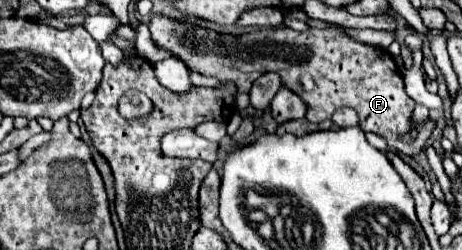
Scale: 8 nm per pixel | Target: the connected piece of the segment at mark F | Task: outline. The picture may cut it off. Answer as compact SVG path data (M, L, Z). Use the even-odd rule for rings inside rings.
M154 16L150 22L150 32L152 40L158 46L170 50L188 68L214 76L220 82L232 80L238 86L238 92L250 92L252 82L258 76L266 72L278 72L282 84L286 84L292 92L300 94L300 98L304 98L304 102L308 104L306 118L310 122L322 122L326 118L332 118L334 110L350 106L358 112L360 128L364 132L376 132L384 136L390 148L400 150L408 156L414 156L424 150L426 140L430 138L430 132L434 128L434 122L428 120L426 124L420 124L416 128L418 134L412 142L402 140L402 136L412 130L410 116L416 102L406 94L398 64L386 50L360 44L336 28L310 28L308 32L296 32L292 28L280 26L256 30L244 36L230 36L182 24L166 16ZM304 74L312 76L312 90L306 90L302 86L300 76Z

